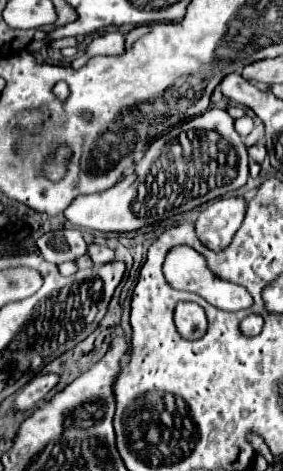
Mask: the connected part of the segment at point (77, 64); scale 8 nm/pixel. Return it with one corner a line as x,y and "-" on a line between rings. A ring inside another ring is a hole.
118,31
106,33
102,37
96,37
86,47
86,53
82,57
78,57
72,61
72,67
80,69
92,55
122,55
122,53
124,53
124,35
118,33

